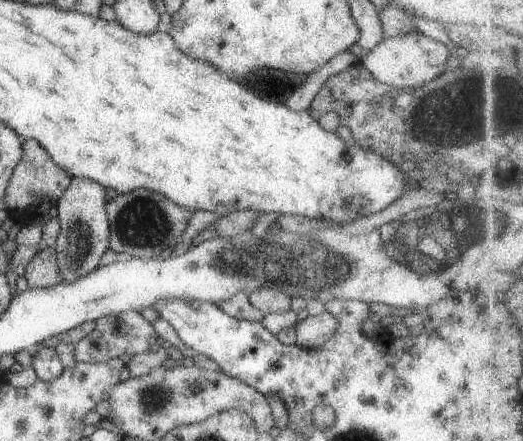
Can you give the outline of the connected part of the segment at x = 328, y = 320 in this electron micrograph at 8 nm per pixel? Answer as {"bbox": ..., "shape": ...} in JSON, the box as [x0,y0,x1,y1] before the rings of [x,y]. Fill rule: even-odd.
{"bbox":[296,311,338,349],"shape":[[[326,311],[317,316],[308,316],[296,324],[298,346],[313,349],[322,346],[337,329],[338,321]]]}

